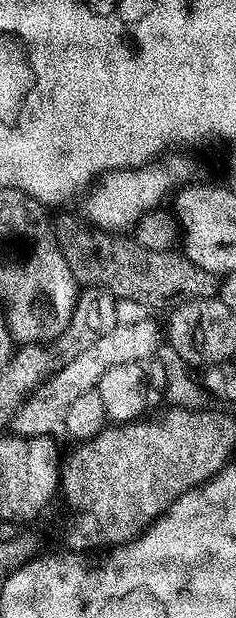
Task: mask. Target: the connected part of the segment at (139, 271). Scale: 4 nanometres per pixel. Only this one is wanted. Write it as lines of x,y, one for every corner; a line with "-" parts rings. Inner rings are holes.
70,216
56,218
54,222
54,234
57,236
58,246
62,255
68,262
72,270
73,278
80,286
86,288
97,288
107,290
113,294
115,299
126,302
139,302
142,306
151,306
158,310
165,302
173,303
177,294
186,294
187,299
191,298
213,298
219,293
219,279
212,272
192,264
192,260
186,257
185,253
174,250
153,250
148,248
141,241
129,242
126,236
113,236
108,232
101,232
96,228
91,228
85,223
80,224

